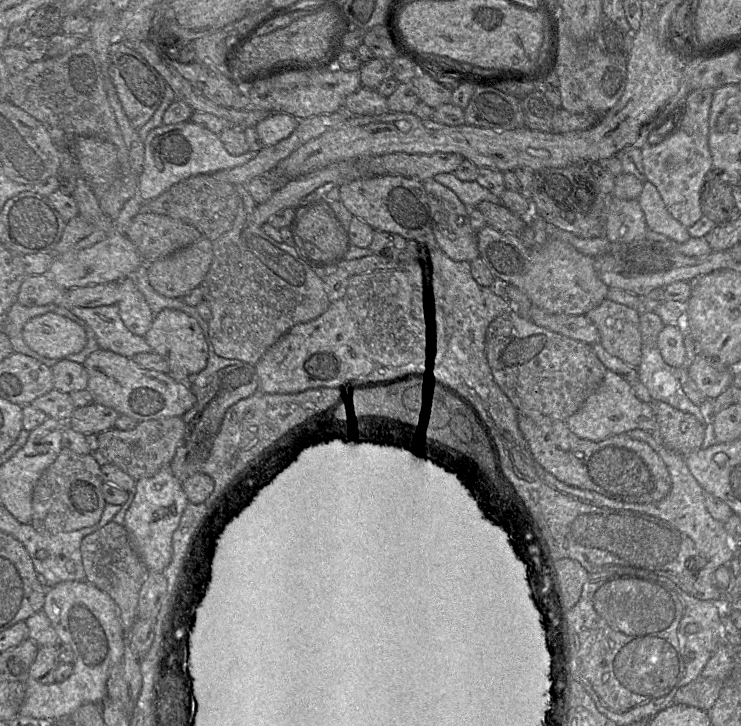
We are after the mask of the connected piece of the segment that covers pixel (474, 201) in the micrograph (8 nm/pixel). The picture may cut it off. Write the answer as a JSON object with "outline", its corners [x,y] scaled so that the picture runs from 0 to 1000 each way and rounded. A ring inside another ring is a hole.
{"outline":[[[592,238],[584,247],[610,262],[632,287],[641,287],[648,278],[677,281],[677,274],[667,269],[644,249],[623,249],[613,238]]]}

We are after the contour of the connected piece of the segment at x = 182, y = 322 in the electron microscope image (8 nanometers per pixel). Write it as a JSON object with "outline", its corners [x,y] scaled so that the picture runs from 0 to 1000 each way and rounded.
{"outline":[[[221,426],[208,435],[204,452],[194,463],[208,486],[227,500],[228,514],[235,523],[251,526],[279,503],[281,478],[267,444],[242,427]]]}

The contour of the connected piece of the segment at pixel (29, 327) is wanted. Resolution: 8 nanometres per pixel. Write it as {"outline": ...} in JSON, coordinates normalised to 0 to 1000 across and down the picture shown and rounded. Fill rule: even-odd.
{"outline":[[[72,431],[39,441],[31,452],[31,467],[53,489],[82,496],[90,489],[108,485],[116,472],[111,450]]]}

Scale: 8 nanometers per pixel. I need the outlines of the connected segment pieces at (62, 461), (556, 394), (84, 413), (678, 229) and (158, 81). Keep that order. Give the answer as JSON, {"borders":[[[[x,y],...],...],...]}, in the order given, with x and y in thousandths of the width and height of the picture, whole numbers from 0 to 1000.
{"borders":[[[[85,616],[46,671],[42,725],[55,737],[74,737],[131,722],[143,696],[139,664],[135,640],[123,625],[104,625]]],[[[691,426],[661,445],[656,492],[668,526],[700,570],[721,577],[764,580],[808,533],[819,511],[799,475],[726,449]]],[[[124,554],[100,565],[89,583],[96,591],[113,599],[134,598],[154,588],[161,569],[154,563]]],[[[876,249],[868,252],[861,278],[874,315],[895,322],[914,335],[923,335],[931,329],[928,315],[903,293],[887,259]]],[[[166,56],[151,59],[147,76],[147,105],[178,175],[188,179],[204,164],[219,142],[224,112],[192,76],[173,65]]]]}

